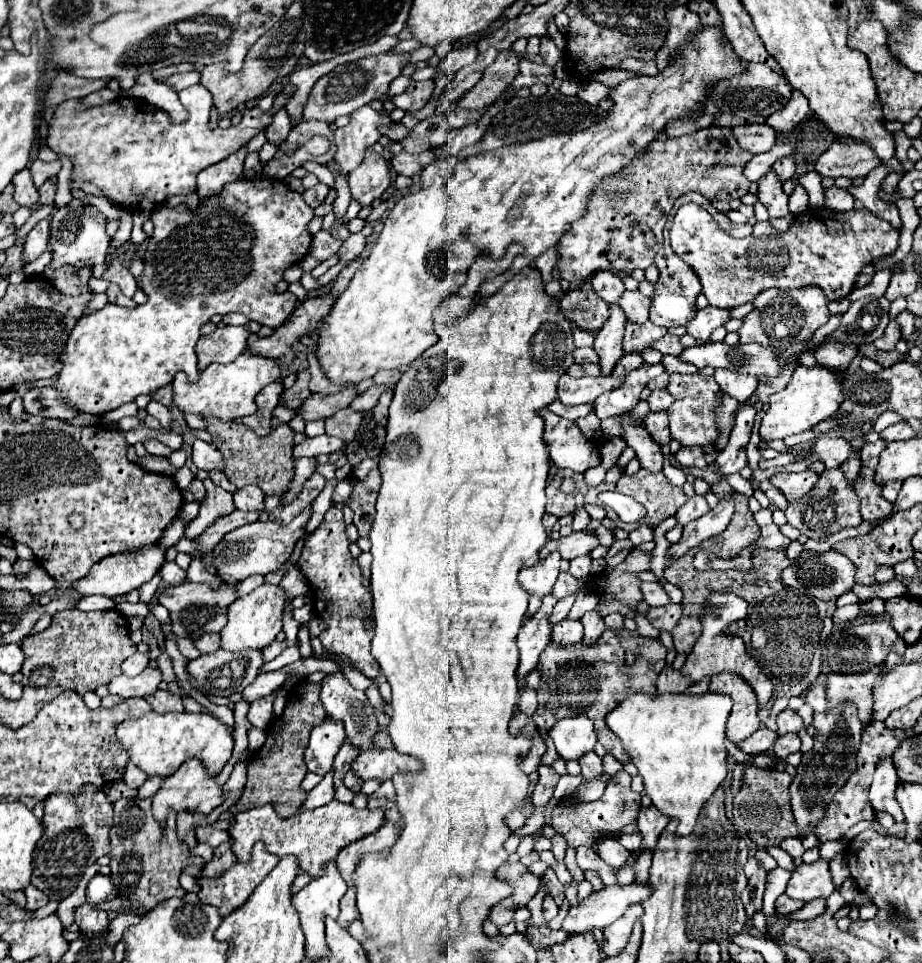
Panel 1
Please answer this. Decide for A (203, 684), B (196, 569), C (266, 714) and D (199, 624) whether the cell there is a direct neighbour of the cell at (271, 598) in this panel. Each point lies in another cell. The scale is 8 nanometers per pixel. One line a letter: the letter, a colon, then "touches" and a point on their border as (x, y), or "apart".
A: touches (240, 650)
B: apart
C: apart
D: touches (225, 616)

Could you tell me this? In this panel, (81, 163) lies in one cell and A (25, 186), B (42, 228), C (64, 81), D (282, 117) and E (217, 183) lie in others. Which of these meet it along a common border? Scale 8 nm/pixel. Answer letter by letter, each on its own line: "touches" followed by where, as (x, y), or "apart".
A: apart
B: apart
C: touches (68, 100)
D: touches (272, 118)
E: touches (215, 163)

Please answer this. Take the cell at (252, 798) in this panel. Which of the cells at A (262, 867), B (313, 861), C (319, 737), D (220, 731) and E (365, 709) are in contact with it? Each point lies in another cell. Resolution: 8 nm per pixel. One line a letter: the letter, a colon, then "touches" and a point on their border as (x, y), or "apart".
A: apart
B: touches (272, 807)
C: touches (308, 744)
D: apart
E: touches (320, 700)

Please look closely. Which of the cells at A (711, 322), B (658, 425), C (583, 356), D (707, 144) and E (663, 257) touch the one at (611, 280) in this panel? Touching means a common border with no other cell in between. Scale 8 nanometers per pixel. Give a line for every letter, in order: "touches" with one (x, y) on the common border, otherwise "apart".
A: apart
B: apart
C: apart
D: touches (605, 269)
E: apart

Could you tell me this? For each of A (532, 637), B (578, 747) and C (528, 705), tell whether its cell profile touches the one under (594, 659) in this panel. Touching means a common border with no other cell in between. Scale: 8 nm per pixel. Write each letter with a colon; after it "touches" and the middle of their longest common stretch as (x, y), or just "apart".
A: touches (540, 654)
B: touches (582, 715)
C: touches (537, 702)

